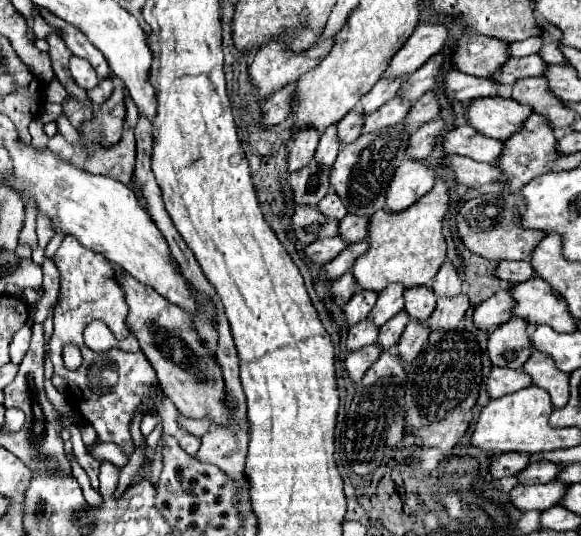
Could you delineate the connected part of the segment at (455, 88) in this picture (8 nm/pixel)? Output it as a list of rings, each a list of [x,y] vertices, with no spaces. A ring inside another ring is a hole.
[[[447,71],[443,75],[443,93],[451,101],[469,101],[475,97],[495,95],[499,83],[493,79],[477,79],[471,75],[461,75],[459,71]]]

